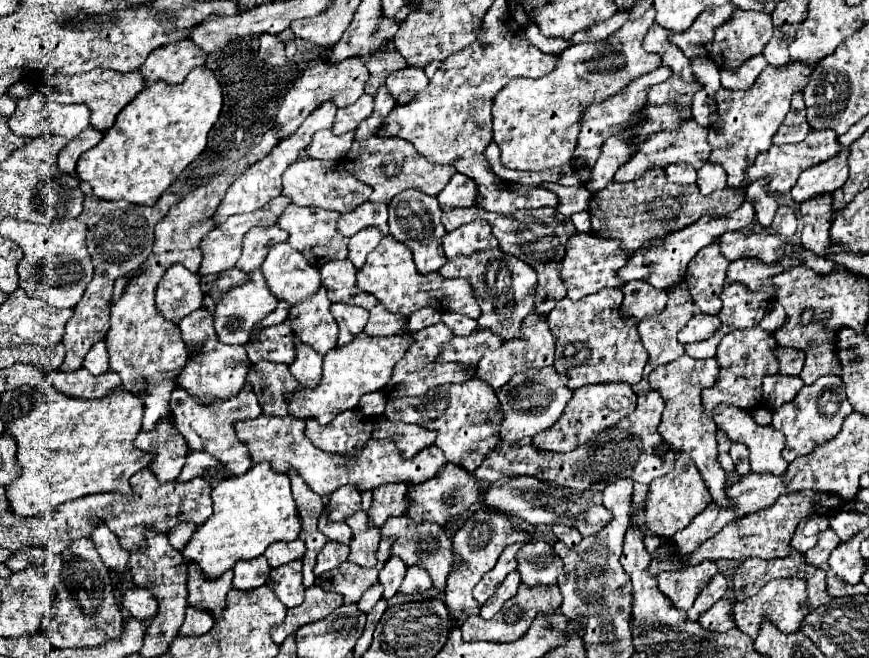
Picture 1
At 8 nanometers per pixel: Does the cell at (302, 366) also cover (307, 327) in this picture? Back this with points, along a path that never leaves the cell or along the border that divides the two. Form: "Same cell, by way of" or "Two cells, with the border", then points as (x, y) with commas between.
Two cells, with the border (295, 335), (298, 335), (302, 339), (302, 342), (305, 342), (308, 346), (311, 346), (316, 352), (318, 352), (318, 354), (324, 355)

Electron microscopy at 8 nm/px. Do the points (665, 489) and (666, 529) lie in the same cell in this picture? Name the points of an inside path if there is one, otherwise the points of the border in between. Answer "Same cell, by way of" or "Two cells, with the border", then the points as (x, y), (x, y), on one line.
Same cell, by way of (675, 508), (667, 515)

